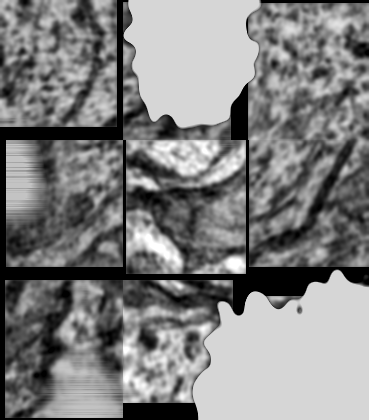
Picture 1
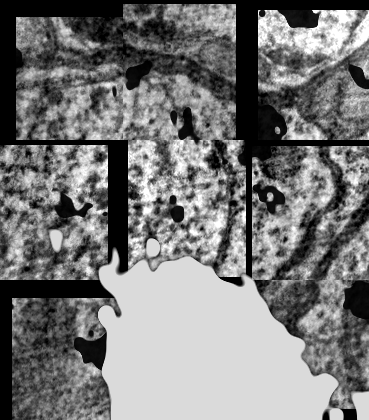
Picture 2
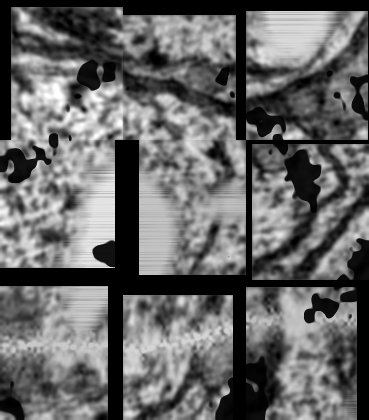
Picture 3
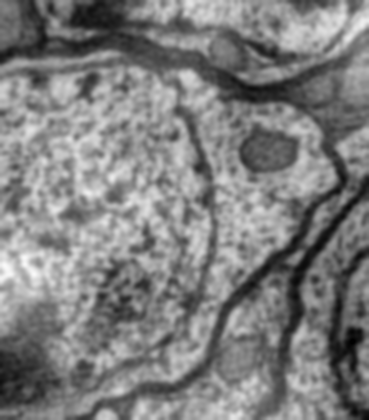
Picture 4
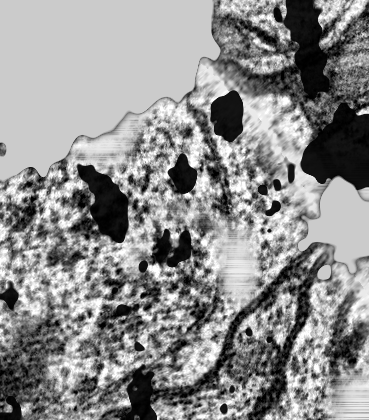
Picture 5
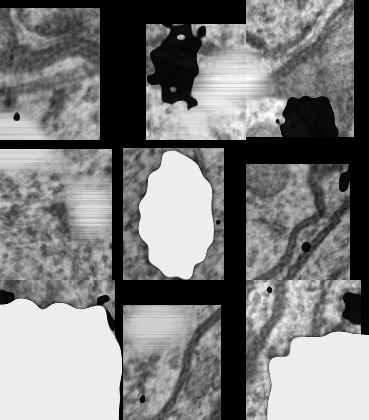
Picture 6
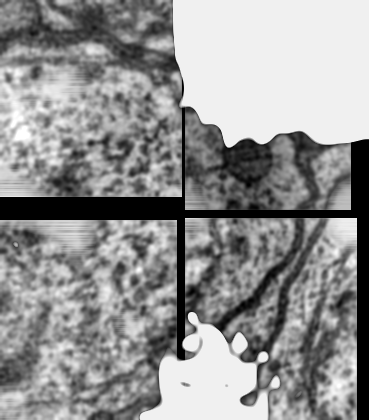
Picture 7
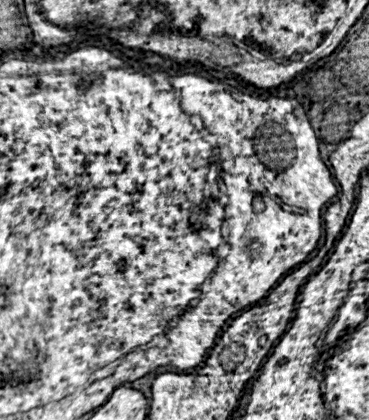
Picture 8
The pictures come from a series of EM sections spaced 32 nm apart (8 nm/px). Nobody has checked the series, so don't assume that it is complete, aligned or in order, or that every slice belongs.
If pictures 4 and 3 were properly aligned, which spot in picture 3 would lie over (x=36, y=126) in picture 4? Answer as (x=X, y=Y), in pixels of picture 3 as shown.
(x=39, y=137)

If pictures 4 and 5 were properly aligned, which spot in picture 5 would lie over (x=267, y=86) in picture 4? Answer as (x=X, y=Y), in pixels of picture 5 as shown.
(x=268, y=75)

